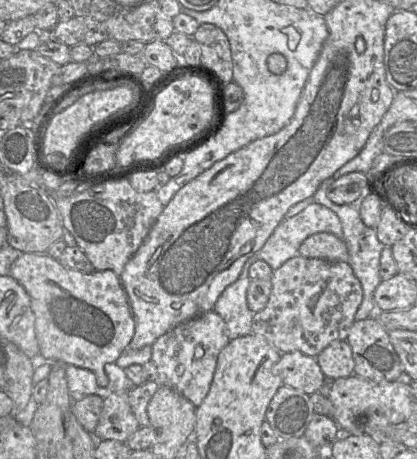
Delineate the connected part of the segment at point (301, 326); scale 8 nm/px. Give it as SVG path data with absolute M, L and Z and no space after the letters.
M296 255L273 271L271 281L272 291L266 307L253 316L253 334L263 336L281 353L300 351L316 360L333 341L347 339L363 299L361 283L348 262L329 262Z

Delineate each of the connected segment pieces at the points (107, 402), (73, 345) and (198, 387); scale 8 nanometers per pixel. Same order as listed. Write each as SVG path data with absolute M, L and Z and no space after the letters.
M115 392L104 399L98 424L91 434L96 440L126 440L140 428L131 409L128 392Z
M23 253L10 268L9 275L26 290L31 300L35 316L35 331L39 344L41 361L72 364L92 370L99 386L108 384L104 372L106 363L115 363L128 348L135 332L135 320L131 311L127 293L120 276L112 270L84 273L63 266L58 260L46 253Z
M215 310L178 324L151 345L158 383L175 389L198 407L209 392L218 355L229 342L225 321Z

